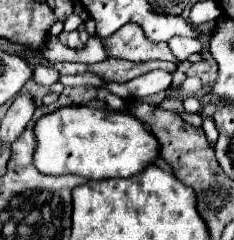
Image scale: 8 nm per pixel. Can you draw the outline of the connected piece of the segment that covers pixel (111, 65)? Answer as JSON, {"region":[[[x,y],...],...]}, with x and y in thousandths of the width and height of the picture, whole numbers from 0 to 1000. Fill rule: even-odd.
{"region":[[[462,242],[444,258],[393,267],[376,283],[376,300],[402,300],[402,308],[419,308],[444,333],[470,333],[470,342],[538,342],[538,333],[564,333],[564,325],[581,325],[598,308],[667,292],[667,283],[752,300],[752,267],[735,267],[735,258],[692,258],[692,250],[556,258],[556,250],[504,250],[504,242]]]}

